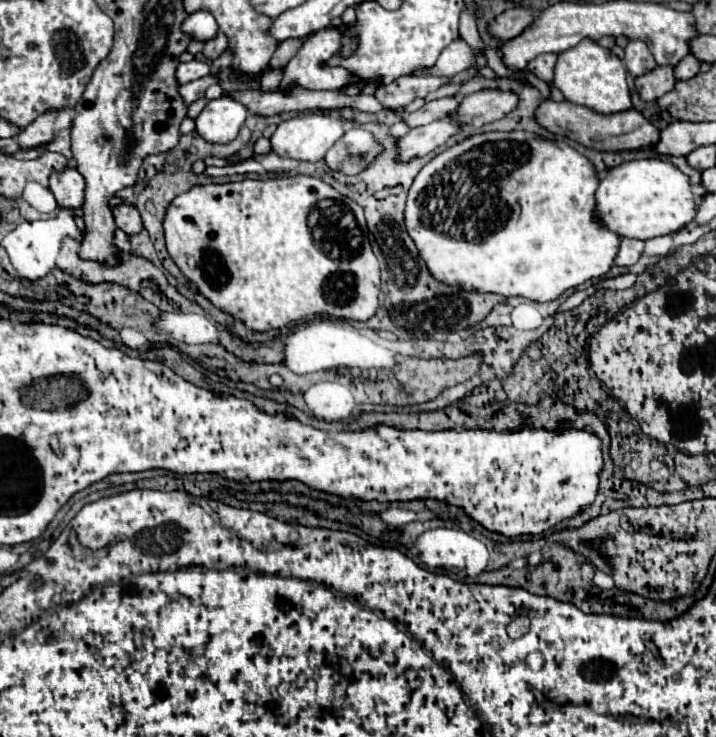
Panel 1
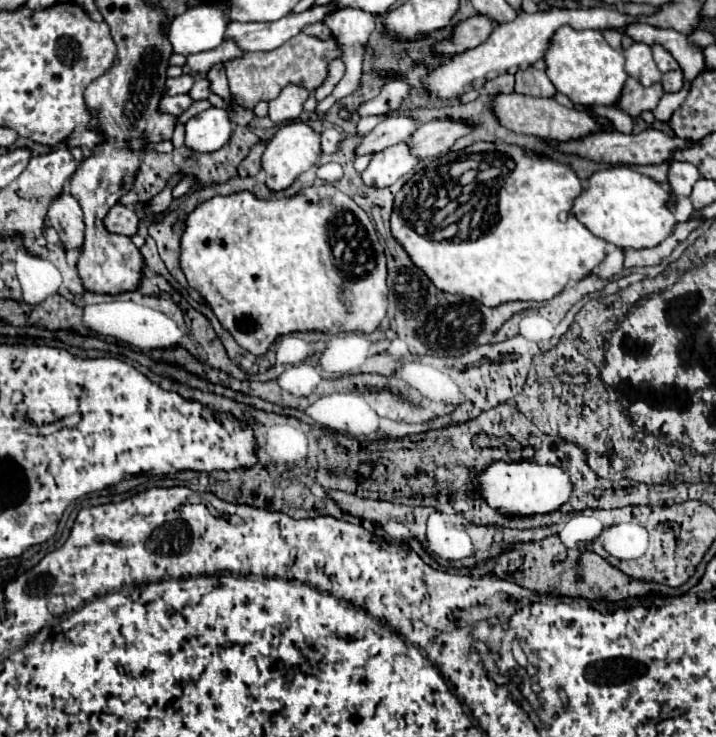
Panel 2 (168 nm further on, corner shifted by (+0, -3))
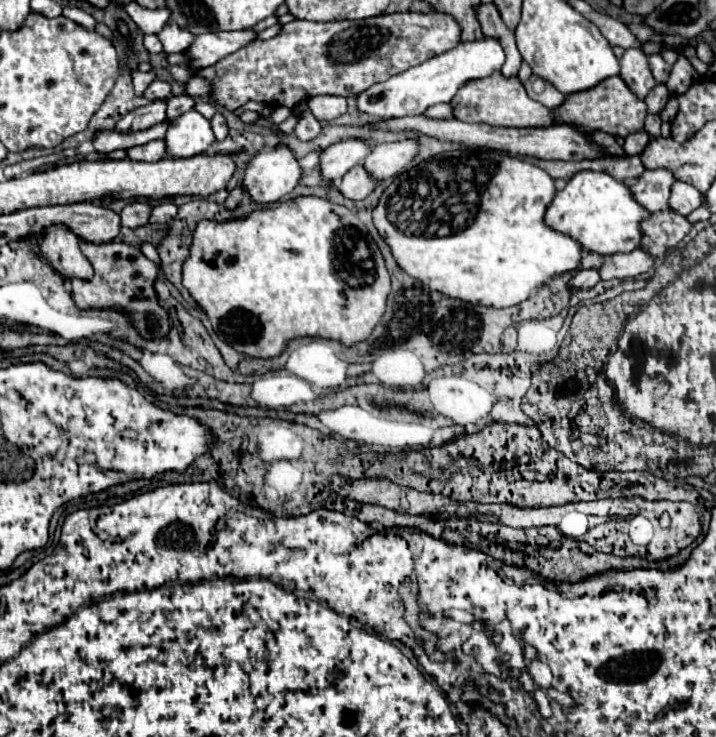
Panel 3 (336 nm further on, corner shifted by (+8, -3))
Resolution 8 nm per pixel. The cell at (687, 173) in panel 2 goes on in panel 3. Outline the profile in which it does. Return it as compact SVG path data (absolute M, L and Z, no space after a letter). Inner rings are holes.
M655 169L655 171L641 173L629 189L635 201L639 201L643 209L653 213L653 211L669 209L669 191L671 191L673 181L675 177L669 171Z

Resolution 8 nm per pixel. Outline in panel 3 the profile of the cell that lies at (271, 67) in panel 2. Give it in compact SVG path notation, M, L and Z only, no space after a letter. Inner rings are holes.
M385 13L377 17L367 17L361 21L329 21L329 23L317 23L317 21L301 21L295 19L281 27L281 31L267 39L267 41L251 41L251 45L245 45L239 49L239 53L231 53L223 57L213 67L201 69L195 73L195 77L205 77L211 81L213 91L211 99L229 109L235 111L247 101L259 101L271 107L283 105L293 109L299 101L305 101L315 95L343 95L353 97L371 87L373 83L385 81L391 75L403 73L405 69L419 65L435 55L441 55L453 47L457 47L461 27L451 15L445 13Z

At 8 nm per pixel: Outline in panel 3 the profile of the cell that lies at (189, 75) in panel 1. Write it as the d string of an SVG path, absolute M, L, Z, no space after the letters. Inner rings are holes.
M153 81L147 89L145 89L145 99L155 101L155 99L169 99L171 97L171 87L165 81Z

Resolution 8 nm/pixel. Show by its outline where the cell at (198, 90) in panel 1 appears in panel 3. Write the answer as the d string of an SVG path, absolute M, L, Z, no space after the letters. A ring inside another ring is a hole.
M153 101L145 107L137 107L131 113L127 113L117 125L115 131L117 133L135 133L135 131L143 131L149 129L157 123L165 121L165 101Z

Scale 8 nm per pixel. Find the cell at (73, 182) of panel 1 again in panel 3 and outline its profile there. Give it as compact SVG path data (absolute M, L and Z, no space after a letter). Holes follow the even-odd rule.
M49 227L39 245L39 253L65 279L79 277L89 281L93 277L91 263L79 249L79 239L65 227Z

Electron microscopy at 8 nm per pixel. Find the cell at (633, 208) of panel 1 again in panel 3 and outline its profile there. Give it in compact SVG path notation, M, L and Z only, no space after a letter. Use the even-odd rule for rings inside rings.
M579 171L577 175L573 175L567 185L557 191L555 199L551 201L551 205L547 207L545 213L545 223L559 231L565 233L569 237L573 237L575 241L581 243L583 249L591 251L591 253L599 253L599 255L615 255L615 253L631 253L633 249L639 247L641 243L641 219L647 219L649 213L633 199L629 187L621 181L617 181L615 177L607 175L607 173L597 173L597 171Z

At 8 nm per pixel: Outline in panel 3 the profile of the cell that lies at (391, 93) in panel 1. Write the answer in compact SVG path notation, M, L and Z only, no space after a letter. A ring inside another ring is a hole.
M319 95L319 97L309 97L307 99L309 111L319 119L319 121L333 121L339 115L345 113L345 99L339 95Z

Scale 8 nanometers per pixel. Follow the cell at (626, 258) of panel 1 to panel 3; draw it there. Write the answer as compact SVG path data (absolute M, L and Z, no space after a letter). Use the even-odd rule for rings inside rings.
M587 269L587 271L577 271L571 279L569 279L569 287L575 287L575 289L591 289L597 281L599 281L599 271L593 271L593 269Z

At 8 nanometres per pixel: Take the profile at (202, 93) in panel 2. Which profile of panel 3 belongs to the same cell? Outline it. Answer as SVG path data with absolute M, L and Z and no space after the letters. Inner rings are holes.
M181 93L181 95L171 97L167 101L167 121L173 121L175 117L183 115L189 109L193 109L193 99L187 93Z

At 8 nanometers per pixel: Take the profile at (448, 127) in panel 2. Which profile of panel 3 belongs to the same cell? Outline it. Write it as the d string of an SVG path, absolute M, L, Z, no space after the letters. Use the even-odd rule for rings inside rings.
M413 139L383 143L371 149L371 153L363 161L363 167L373 179L383 181L393 175L399 175L415 155L417 143Z

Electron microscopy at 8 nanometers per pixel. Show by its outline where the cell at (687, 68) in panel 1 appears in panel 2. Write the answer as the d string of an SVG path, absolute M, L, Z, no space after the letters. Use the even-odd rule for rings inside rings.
M675 69L671 73L665 73L663 79L661 79L661 83L663 83L663 89L667 93L669 91L679 91L683 87L683 71L681 69Z

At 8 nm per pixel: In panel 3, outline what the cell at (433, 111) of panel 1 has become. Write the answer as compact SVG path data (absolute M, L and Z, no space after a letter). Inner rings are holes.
M357 139L341 141L327 147L325 151L321 151L321 157L319 157L321 177L333 183L335 179L343 177L351 167L359 165L369 151L371 147L365 141L357 141Z

